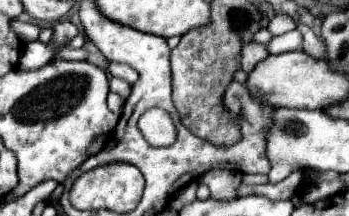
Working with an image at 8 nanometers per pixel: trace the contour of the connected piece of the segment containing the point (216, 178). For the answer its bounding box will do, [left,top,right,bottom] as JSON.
[200,169,242,199]

